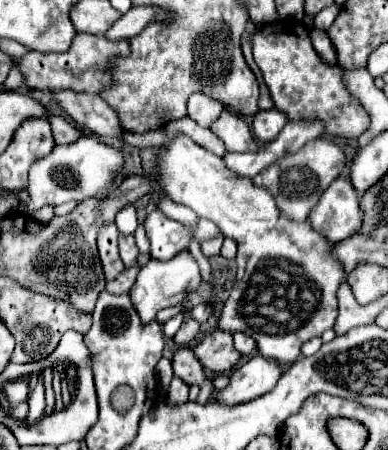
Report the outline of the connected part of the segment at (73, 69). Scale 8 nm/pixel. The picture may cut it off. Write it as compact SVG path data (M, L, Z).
M77 32L73 38L71 50L67 52L29 52L17 64L21 66L21 72L25 74L25 84L29 88L41 88L41 90L59 90L59 88L73 88L77 92L89 92L97 94L105 84L109 84L109 76L103 72L109 64L109 58L113 56L127 56L129 54L129 42L117 40L109 42L103 36Z

